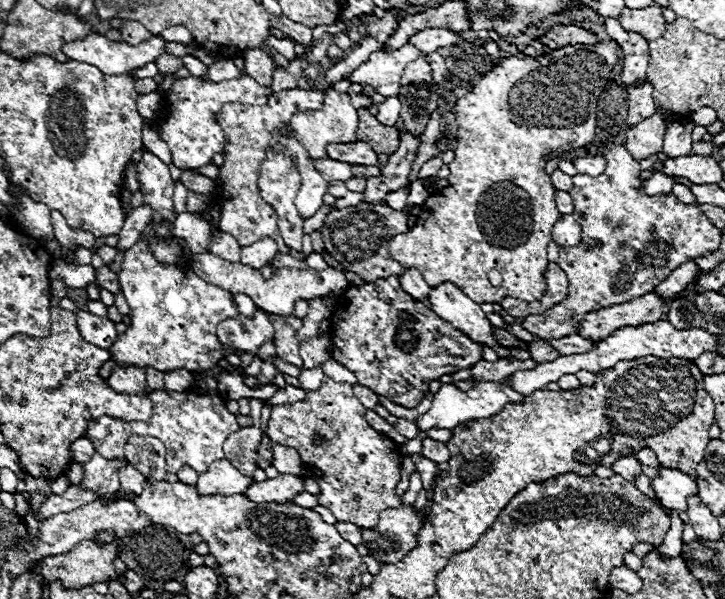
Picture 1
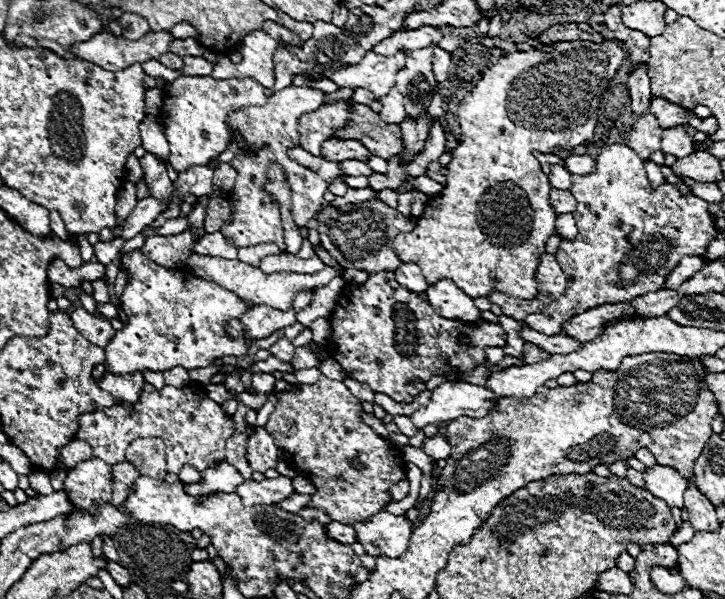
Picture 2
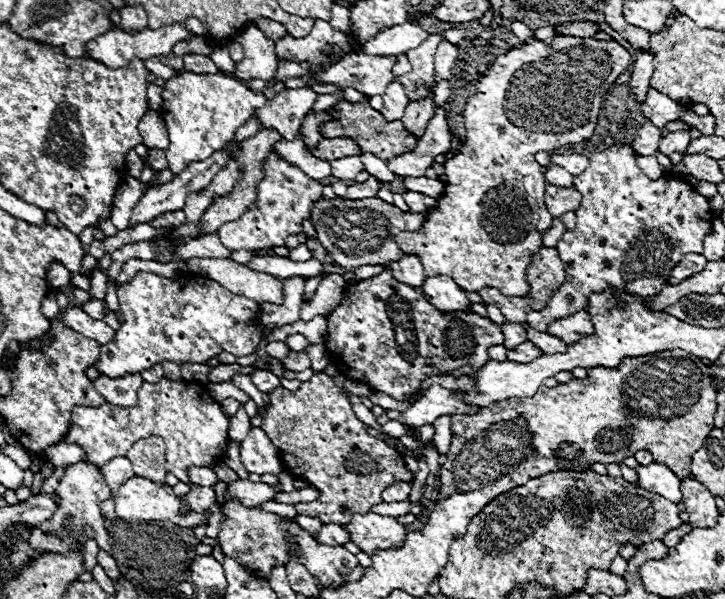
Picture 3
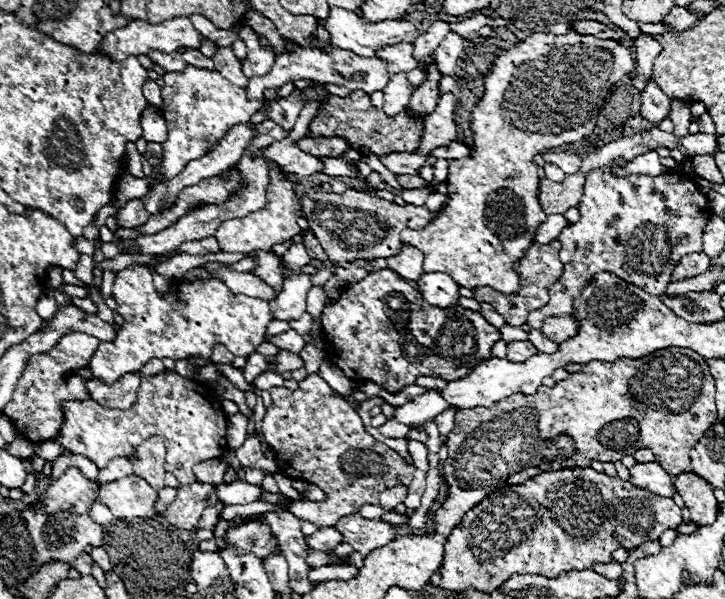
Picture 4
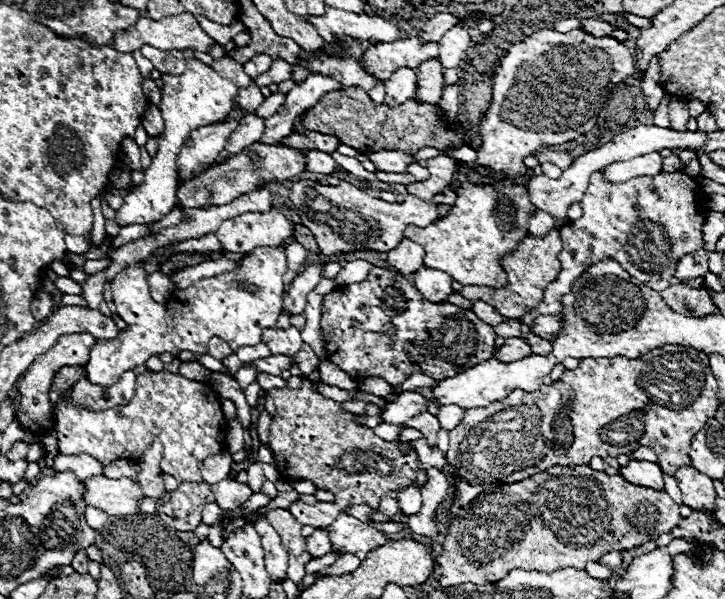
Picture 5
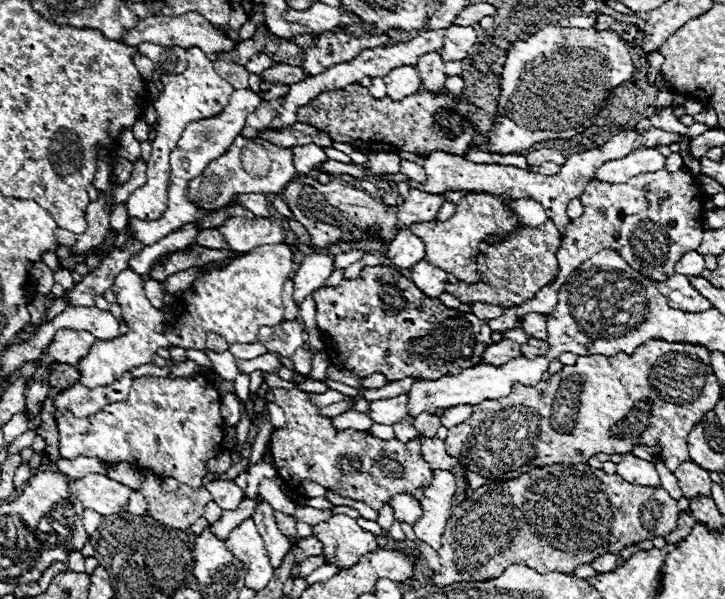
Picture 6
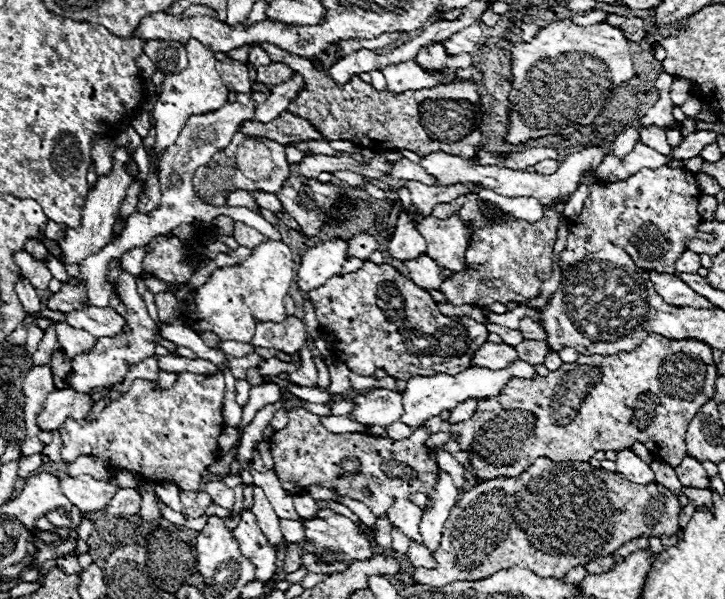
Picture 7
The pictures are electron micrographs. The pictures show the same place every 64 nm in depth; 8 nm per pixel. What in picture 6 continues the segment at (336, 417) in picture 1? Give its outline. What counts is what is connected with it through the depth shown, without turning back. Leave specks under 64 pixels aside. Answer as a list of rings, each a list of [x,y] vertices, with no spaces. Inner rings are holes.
[[[276,388],[274,398],[274,402],[286,414],[286,426],[272,432],[270,452],[278,476],[290,490],[296,490],[304,480],[310,480],[340,496],[362,500],[376,512],[390,502],[394,494],[410,494],[416,500],[424,496],[426,486],[432,482],[434,470],[420,454],[422,434],[410,442],[400,442],[380,440],[370,432],[336,432],[330,418],[320,416],[304,392]],[[296,508],[296,518],[300,522],[306,522],[306,524],[318,524],[318,522],[324,522],[332,516],[332,510],[316,510],[316,508]]]

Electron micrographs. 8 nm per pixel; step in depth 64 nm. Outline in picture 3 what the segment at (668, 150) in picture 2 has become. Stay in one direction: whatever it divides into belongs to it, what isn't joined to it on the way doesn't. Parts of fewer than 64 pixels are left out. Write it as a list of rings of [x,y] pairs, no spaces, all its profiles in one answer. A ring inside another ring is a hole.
[[[678,130],[678,132],[668,132],[659,142],[658,150],[668,156],[674,150],[680,154],[686,154],[686,144],[690,140],[690,132],[688,130]]]

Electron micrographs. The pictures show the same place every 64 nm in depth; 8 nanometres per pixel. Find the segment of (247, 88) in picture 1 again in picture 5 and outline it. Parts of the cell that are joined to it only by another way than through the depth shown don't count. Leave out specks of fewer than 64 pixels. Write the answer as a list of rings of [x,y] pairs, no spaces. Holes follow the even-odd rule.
[[[188,58],[186,60],[186,72],[182,76],[162,76],[162,102],[158,104],[158,110],[164,120],[164,134],[158,138],[158,150],[152,158],[152,164],[146,168],[146,178],[140,188],[130,192],[124,200],[124,204],[116,210],[116,220],[120,226],[128,224],[148,224],[162,220],[164,214],[168,214],[174,206],[174,190],[176,190],[176,154],[180,152],[180,146],[188,132],[192,128],[220,122],[228,116],[228,112],[234,106],[234,96],[238,88],[218,76],[212,66]]]

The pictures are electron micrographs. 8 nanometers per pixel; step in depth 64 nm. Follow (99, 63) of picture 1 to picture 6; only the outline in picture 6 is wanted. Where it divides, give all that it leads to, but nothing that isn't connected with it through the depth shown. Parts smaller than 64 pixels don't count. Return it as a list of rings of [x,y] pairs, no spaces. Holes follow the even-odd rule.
[[[186,12],[182,16],[148,16],[148,18],[142,18],[136,28],[132,28],[124,34],[124,42],[130,46],[138,46],[142,42],[152,42],[152,44],[160,44],[160,46],[182,46],[182,48],[198,46],[206,54],[218,54],[218,52],[228,52],[230,48],[236,48],[236,44],[240,40],[238,38],[232,40],[228,34],[220,34],[214,28],[214,24],[210,24],[198,12]]]

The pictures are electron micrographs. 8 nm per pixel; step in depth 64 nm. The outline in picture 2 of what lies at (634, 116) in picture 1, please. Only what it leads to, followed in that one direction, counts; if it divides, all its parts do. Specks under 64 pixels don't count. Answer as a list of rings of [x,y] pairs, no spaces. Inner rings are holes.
[[[638,64],[638,68],[628,78],[628,92],[632,100],[632,108],[636,114],[644,116],[648,114],[650,106],[650,76],[648,76],[648,64]]]

